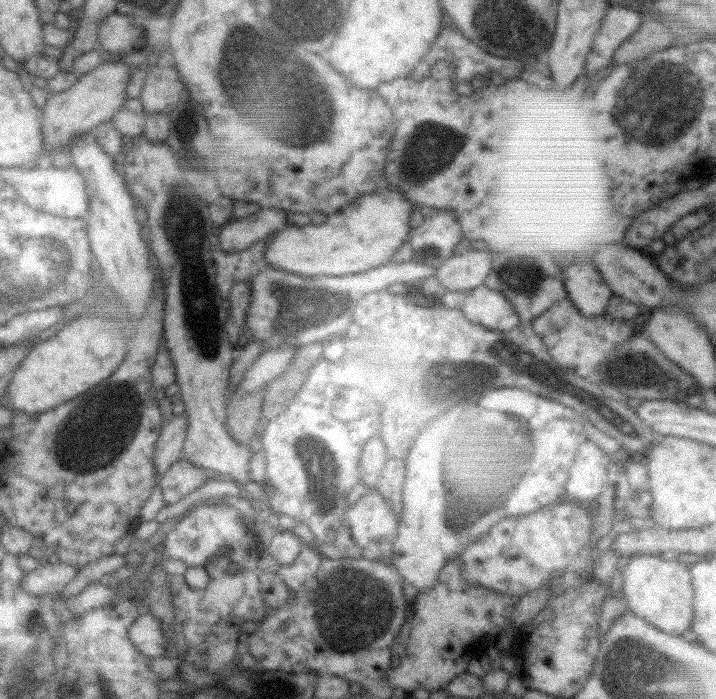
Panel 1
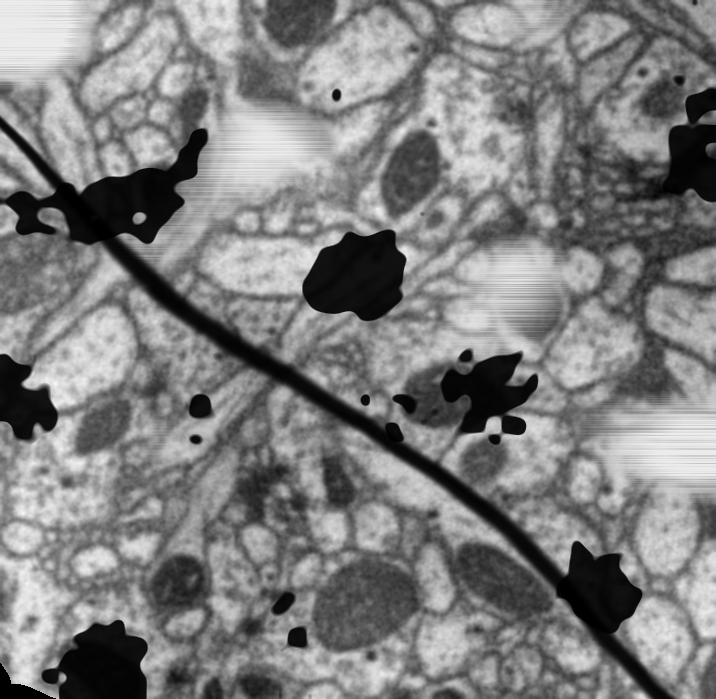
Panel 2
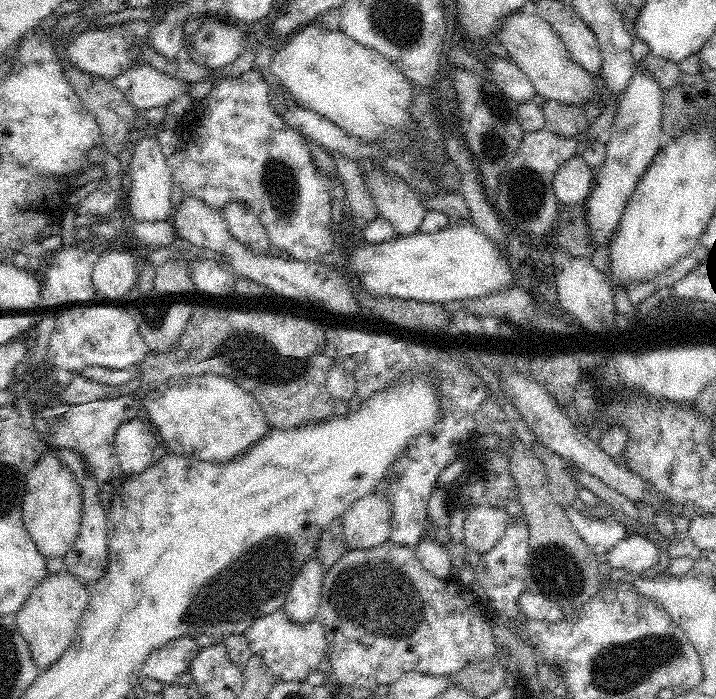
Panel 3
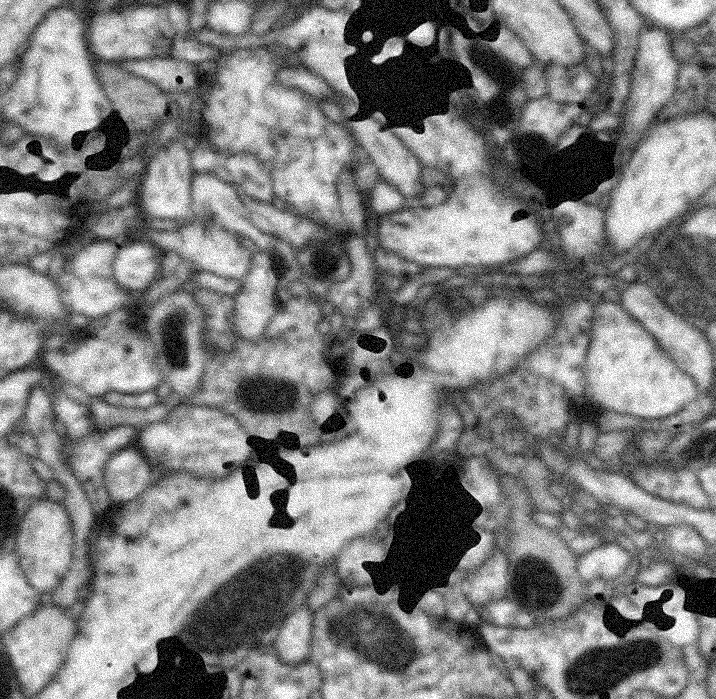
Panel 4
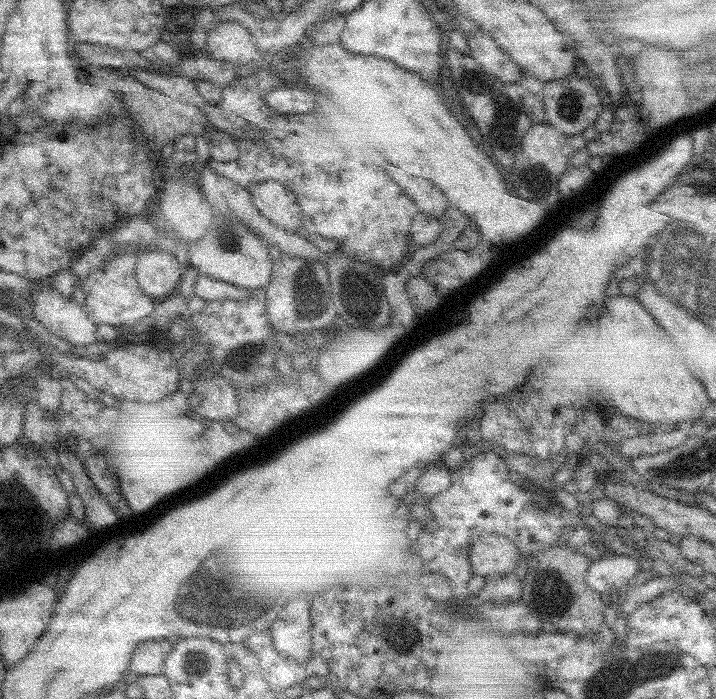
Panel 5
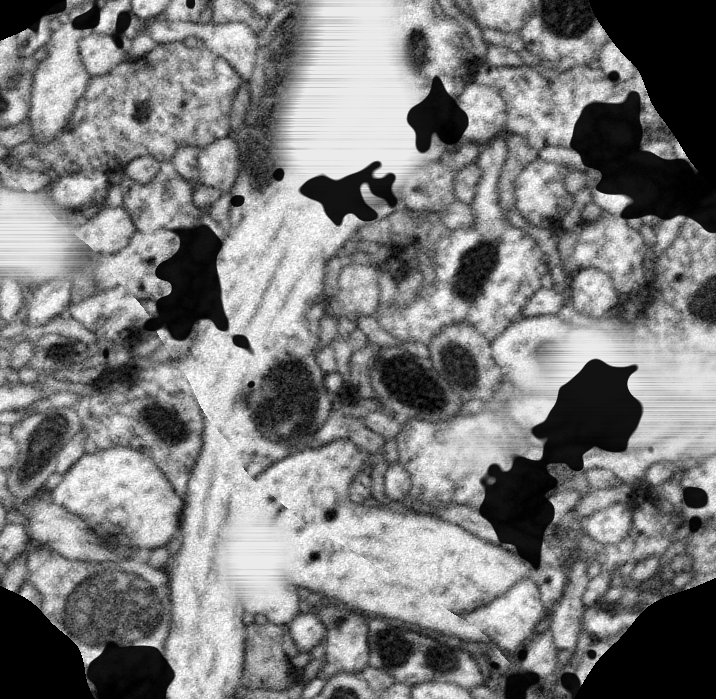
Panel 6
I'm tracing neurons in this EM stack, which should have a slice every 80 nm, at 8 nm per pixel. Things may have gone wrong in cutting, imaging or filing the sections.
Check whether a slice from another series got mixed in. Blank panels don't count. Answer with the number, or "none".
none

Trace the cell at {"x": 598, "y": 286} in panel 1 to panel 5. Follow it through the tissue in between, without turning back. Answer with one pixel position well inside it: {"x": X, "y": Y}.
{"x": 158, "y": 272}

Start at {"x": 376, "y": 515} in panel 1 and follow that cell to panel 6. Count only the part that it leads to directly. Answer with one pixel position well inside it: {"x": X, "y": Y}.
{"x": 217, "y": 164}

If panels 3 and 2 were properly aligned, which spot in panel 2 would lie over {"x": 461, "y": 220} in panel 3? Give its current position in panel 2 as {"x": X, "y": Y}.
{"x": 228, "y": 219}

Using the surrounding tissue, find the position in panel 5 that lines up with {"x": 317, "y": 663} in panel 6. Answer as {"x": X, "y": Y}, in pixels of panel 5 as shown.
{"x": 573, "y": 154}

